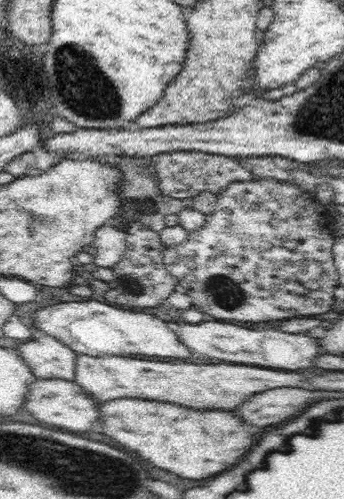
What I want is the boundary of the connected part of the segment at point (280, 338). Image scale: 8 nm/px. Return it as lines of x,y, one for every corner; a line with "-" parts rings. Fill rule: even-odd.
177,321
173,325
178,329
178,339
192,351
194,355
204,355
214,361
234,363
234,365
258,365
258,367
270,367
270,369
306,369
312,367
312,359
318,355
316,339
310,339
306,335
294,335
284,331
264,329
264,331
252,331
246,327
238,327
232,323
220,323
220,321
206,321
199,324
190,324
185,321

